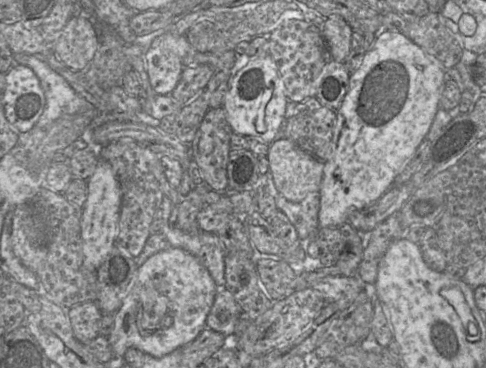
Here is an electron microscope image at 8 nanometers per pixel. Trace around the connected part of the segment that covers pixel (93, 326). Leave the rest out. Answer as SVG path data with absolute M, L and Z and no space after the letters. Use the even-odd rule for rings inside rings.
M87 301L67 310L67 315L75 338L83 345L99 335L103 313L96 302Z

